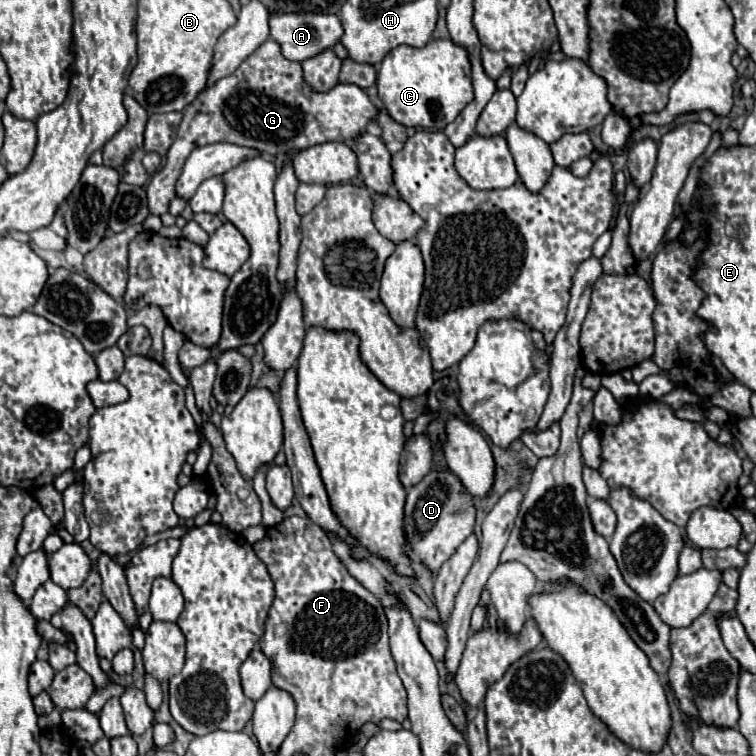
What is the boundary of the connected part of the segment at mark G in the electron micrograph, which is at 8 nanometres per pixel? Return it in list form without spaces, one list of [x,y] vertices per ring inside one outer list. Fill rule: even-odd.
[[[267,39],[259,49],[255,49],[239,65],[239,69],[233,75],[217,81],[213,87],[203,91],[185,109],[183,123],[179,127],[177,139],[175,139],[175,143],[171,145],[171,149],[167,153],[167,165],[161,171],[157,171],[151,177],[149,185],[147,185],[149,213],[157,215],[157,217],[167,213],[171,199],[175,199],[175,181],[179,179],[179,173],[183,169],[183,163],[185,163],[187,155],[195,147],[203,147],[203,145],[209,145],[209,143],[225,141],[225,143],[235,143],[235,145],[241,145],[241,147],[257,149],[257,151],[269,153],[269,155],[285,155],[285,153],[307,149],[311,145],[327,143],[327,141],[351,143],[365,131],[367,121],[371,121],[375,115],[377,115],[377,107],[369,101],[367,93],[361,87],[353,85],[353,83],[337,83],[329,91],[313,91],[303,79],[301,63],[285,59],[283,53],[279,51],[279,43],[275,43],[273,39]]]

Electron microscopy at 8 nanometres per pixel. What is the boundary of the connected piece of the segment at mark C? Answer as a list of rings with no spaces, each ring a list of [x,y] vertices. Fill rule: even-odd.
[[[433,39],[421,49],[409,45],[395,47],[381,61],[375,85],[391,119],[405,127],[443,131],[473,99],[467,51],[451,39]]]

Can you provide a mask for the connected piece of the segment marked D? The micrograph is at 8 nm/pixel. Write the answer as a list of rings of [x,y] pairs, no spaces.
[[[431,469],[415,487],[407,493],[405,503],[405,529],[407,529],[407,551],[427,563],[429,569],[437,571],[455,553],[467,535],[475,527],[477,503],[471,493],[465,491],[461,479],[451,469]]]

